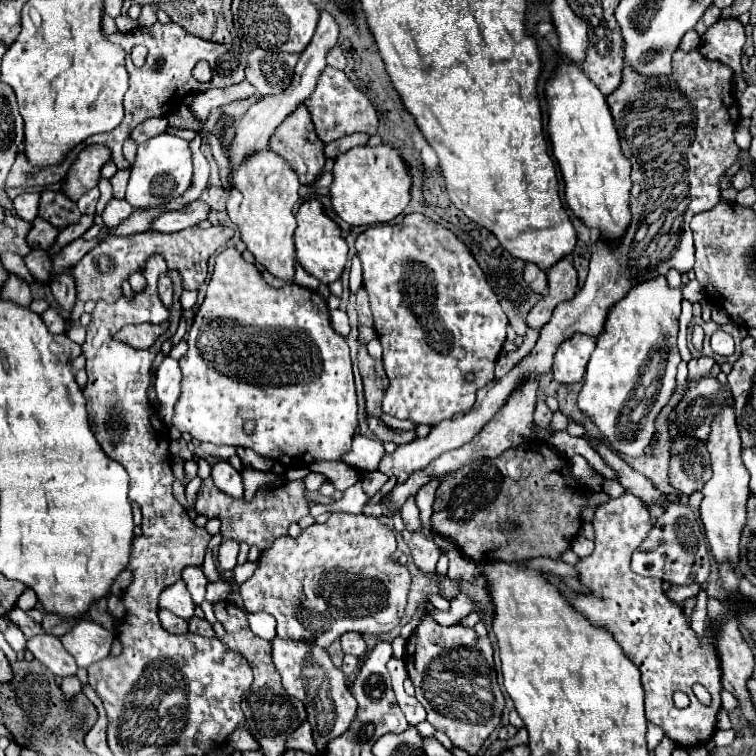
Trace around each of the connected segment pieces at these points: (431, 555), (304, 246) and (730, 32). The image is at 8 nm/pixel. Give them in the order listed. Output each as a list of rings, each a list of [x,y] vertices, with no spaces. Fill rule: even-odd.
[[[404,529],[402,537],[404,537],[406,545],[412,551],[412,559],[416,563],[416,567],[420,567],[422,571],[434,573],[436,561],[440,557],[440,549],[436,547],[432,533],[424,531],[424,529],[420,529],[420,531],[408,531],[408,529]]]
[[[308,199],[300,205],[298,213],[296,213],[296,233],[294,233],[294,241],[296,241],[296,259],[298,263],[316,279],[320,279],[320,283],[328,285],[336,279],[340,279],[346,259],[348,259],[348,243],[342,237],[340,225],[336,221],[332,221],[322,203],[318,203],[318,199]]]
[[[738,19],[716,21],[700,39],[698,51],[708,61],[722,61],[736,73],[742,69],[742,47],[744,47],[744,27]]]

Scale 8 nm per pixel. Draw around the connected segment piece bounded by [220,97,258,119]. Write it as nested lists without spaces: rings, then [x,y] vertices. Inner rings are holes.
[[[256,97],[242,99],[242,101],[234,101],[234,103],[230,103],[230,105],[220,107],[220,111],[222,111],[222,113],[226,113],[226,115],[230,115],[230,117],[234,117],[234,119],[240,119],[240,117],[244,115],[246,107],[250,107],[250,105],[252,105],[252,103],[256,103],[256,101],[258,101]]]

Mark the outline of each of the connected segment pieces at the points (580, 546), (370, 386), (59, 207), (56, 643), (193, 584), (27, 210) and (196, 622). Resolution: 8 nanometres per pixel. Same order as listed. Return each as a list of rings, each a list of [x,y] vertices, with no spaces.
[[[578,535],[578,539],[576,539],[574,545],[572,545],[572,551],[574,551],[578,557],[586,557],[586,555],[590,555],[590,553],[594,551],[594,543],[588,541],[584,535]]]
[[[358,347],[358,369],[364,379],[364,395],[366,395],[366,413],[368,417],[380,417],[380,401],[384,395],[384,389],[388,385],[388,377],[384,373],[384,367],[380,361],[374,361],[366,347]]]
[[[44,189],[42,197],[40,197],[40,217],[50,221],[54,227],[62,229],[62,227],[78,223],[82,213],[78,211],[76,203],[70,201],[60,191]]]
[[[36,635],[28,639],[28,649],[40,663],[44,663],[58,677],[76,675],[78,671],[74,657],[64,649],[60,639],[54,635]]]
[[[186,567],[182,571],[182,581],[186,583],[186,587],[192,595],[194,605],[202,605],[204,595],[206,595],[206,585],[208,585],[208,579],[204,577],[202,569],[200,567]]]
[[[20,193],[16,199],[14,199],[14,207],[16,207],[16,213],[24,219],[24,221],[34,221],[38,217],[38,193]]]
[[[198,617],[188,619],[188,631],[196,633],[196,635],[202,635],[202,637],[214,637],[212,625],[206,619],[198,619]]]

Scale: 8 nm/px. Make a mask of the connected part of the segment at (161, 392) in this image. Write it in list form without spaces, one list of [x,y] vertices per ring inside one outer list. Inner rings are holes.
[[[166,357],[156,371],[156,395],[158,395],[160,403],[164,405],[160,415],[166,425],[170,425],[172,413],[174,413],[174,403],[180,397],[180,379],[182,379],[182,375],[180,375],[178,361]]]

